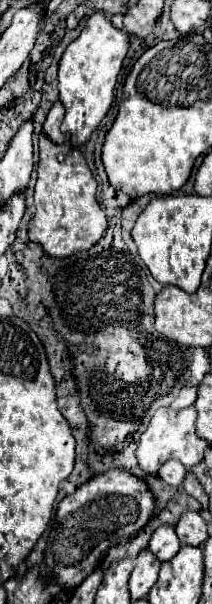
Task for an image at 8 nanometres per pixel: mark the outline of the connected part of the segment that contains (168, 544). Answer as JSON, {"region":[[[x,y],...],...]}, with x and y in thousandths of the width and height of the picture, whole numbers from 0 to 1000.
{"region":[[[755,871],[755,874],[717,884],[698,911],[708,911],[755,930],[802,927],[802,924],[849,911],[849,897],[840,897],[840,887],[821,884],[821,874],[802,874],[802,871]]]}

